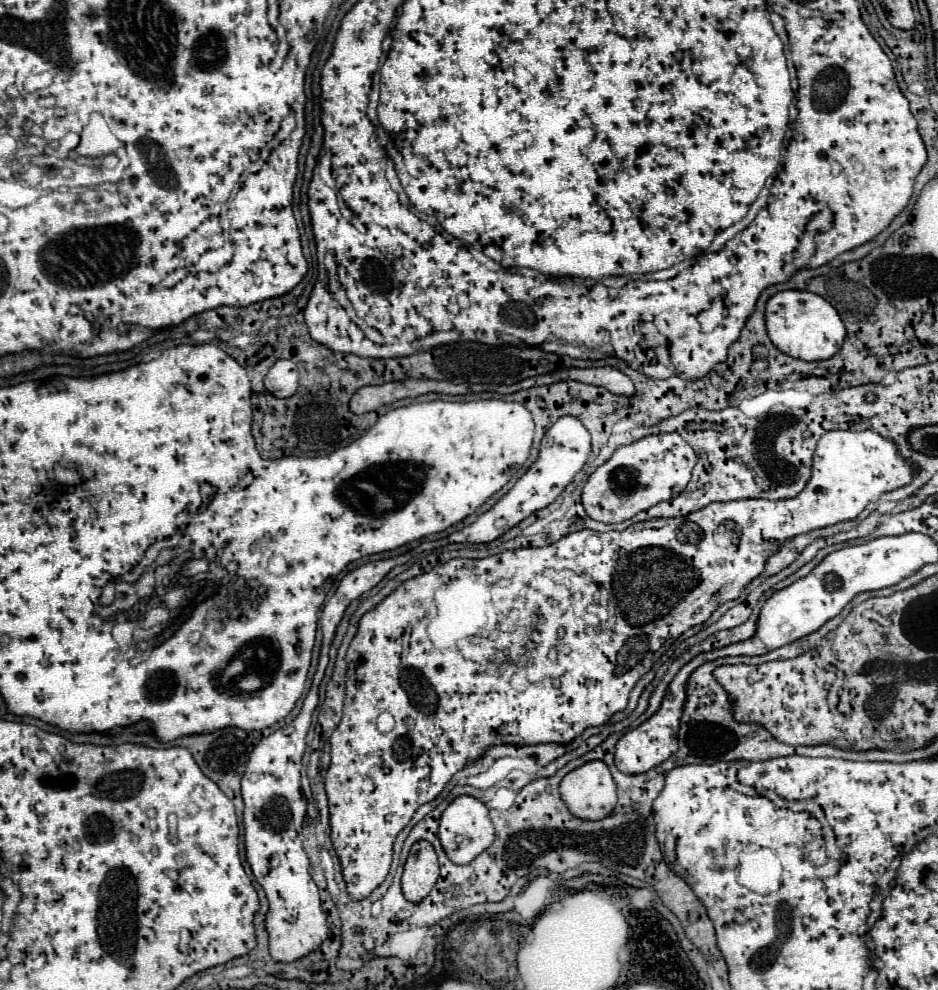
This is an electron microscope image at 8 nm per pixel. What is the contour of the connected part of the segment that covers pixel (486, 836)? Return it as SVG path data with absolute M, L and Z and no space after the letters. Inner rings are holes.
M461 795L457 797L441 815L439 823L439 841L447 857L457 865L467 865L473 861L479 853L483 853L495 839L495 829L489 819L489 809L485 803L481 803L475 797Z

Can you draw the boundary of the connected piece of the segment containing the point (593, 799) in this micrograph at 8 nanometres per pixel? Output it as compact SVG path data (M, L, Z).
M589 761L585 765L581 765L579 769L567 773L563 777L559 789L561 789L561 799L567 805L567 809L571 811L571 815L577 819L583 819L583 821L601 821L601 819L609 817L617 803L617 787L603 761Z

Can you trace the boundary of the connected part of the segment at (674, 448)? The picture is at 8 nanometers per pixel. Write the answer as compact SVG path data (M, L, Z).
M661 433L643 437L631 445L619 447L583 487L583 507L587 515L603 523L621 523L639 511L645 511L661 501L679 495L691 479L697 455L687 441L677 433Z

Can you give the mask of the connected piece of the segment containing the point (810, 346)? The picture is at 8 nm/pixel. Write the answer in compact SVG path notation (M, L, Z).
M781 291L773 295L765 309L765 321L773 345L785 355L803 361L831 359L841 349L847 333L837 309L809 291Z

